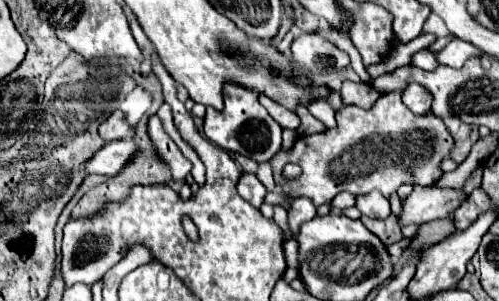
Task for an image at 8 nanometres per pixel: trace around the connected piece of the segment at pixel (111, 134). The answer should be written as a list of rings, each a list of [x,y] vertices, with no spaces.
[[[116,110],[98,126],[98,134],[104,142],[110,142],[110,140],[120,140],[120,138],[132,138],[134,132],[132,132],[132,126],[124,124],[124,114]]]

